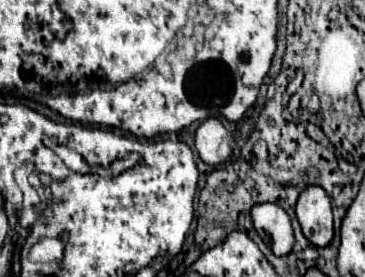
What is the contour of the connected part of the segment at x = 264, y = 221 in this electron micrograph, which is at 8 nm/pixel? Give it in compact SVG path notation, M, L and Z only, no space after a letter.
M276 202L256 204L252 208L252 222L260 238L270 246L276 256L284 256L292 250L294 232L290 224L290 216Z

